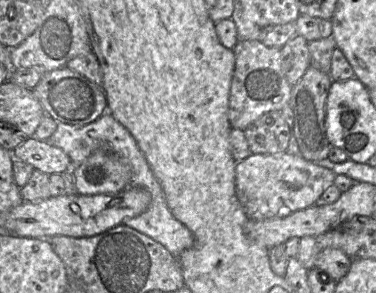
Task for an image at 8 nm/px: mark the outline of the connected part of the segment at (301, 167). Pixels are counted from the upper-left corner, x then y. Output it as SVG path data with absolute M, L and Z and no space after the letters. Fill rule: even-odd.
M288 152L274 155L252 154L235 167L235 189L237 198L249 220L263 221L280 218L303 210L320 202L323 191L333 184L336 174L325 167L305 160L301 155Z

